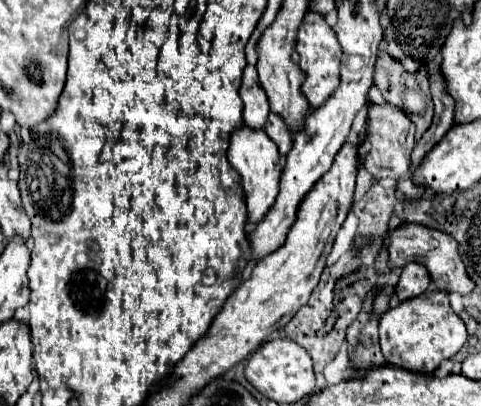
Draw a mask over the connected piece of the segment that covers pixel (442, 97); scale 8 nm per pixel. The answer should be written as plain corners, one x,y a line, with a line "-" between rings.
441,73
433,77
431,95
433,95
433,103
435,103
435,117
433,117
433,123
427,129
427,133
421,137
421,141
413,149
413,155
411,155
411,173
419,167
419,163
423,161
423,157
443,139
443,135
453,127
453,109
455,109
455,103
453,103
453,99
445,91
445,79
443,79

